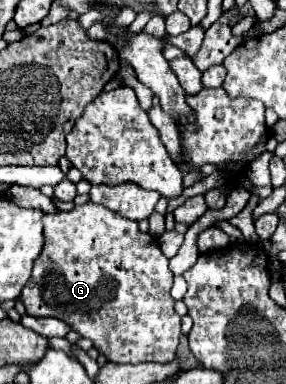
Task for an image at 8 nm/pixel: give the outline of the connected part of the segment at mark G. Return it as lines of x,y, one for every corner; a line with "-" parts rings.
86,202
82,206
76,206
70,212
58,212
58,214
46,214
44,216
44,248
40,252
40,256
34,262
32,268
32,276
28,280
28,286
22,290
20,300
26,306
26,312
30,316
54,316
58,320
66,320
66,324
78,332
84,338
90,338
94,342
94,348
104,354
108,358
108,362
114,364
140,364
140,362
170,362
176,356
176,348
178,348
178,340
180,340
180,316
174,310
174,298
170,296
170,288
172,288
172,278
174,274
168,268
168,258
162,254
158,238
144,234
138,230
138,222
128,220
112,210
108,210
106,206
94,204
94,202

